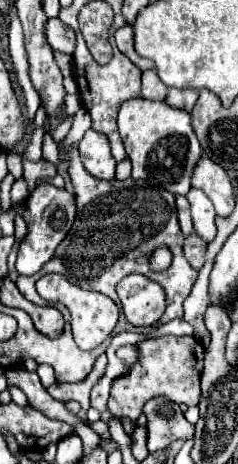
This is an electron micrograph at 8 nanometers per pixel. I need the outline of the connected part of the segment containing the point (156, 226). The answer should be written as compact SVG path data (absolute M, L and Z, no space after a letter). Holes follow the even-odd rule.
M74 143L72 149L68 151L68 173L70 173L74 193L76 193L76 203L78 203L78 215L74 219L72 231L58 245L54 257L38 271L38 275L18 277L16 281L18 289L22 291L26 299L38 301L40 305L44 303L50 305L48 301L38 297L34 285L48 271L58 271L64 277L68 277L72 283L78 283L86 289L100 291L108 295L112 301L118 301L116 285L120 279L132 273L150 273L148 277L166 291L166 311L158 323L164 325L172 319L182 319L184 317L182 303L190 295L190 289L198 277L198 271L190 267L190 263L186 261L182 253L184 235L178 225L174 195L166 193L160 187L152 187L150 183L136 181L132 177L124 181L96 179L94 175L88 175L88 171L82 167L84 163L76 147L78 143ZM158 245L168 245L174 255L170 269L164 273L154 273L148 269L148 255Z

